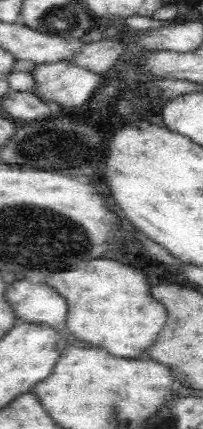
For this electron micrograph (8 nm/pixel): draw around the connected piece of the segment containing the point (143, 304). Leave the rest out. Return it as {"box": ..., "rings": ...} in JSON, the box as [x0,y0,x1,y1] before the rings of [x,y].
{"box":[45,260,165,358],"rings":[[[89,260],[81,268],[65,268],[45,276],[45,284],[67,303],[66,323],[69,332],[91,346],[101,346],[113,356],[133,358],[155,340],[163,326],[165,312],[147,296],[147,274],[135,272],[111,260]]]}

